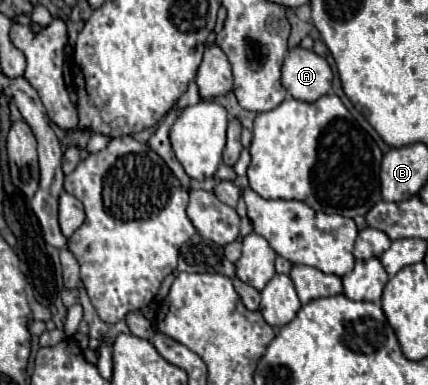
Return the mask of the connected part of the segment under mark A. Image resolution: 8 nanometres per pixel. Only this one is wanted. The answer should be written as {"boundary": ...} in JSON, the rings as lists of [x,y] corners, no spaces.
{"boundary":[[[297,46],[283,60],[283,86],[297,100],[317,102],[331,90],[331,80],[331,66],[311,50]]]}

